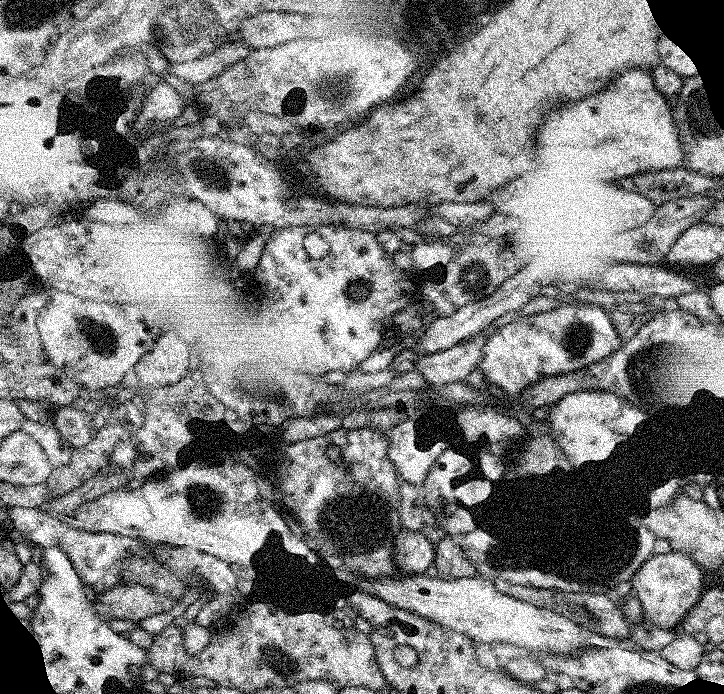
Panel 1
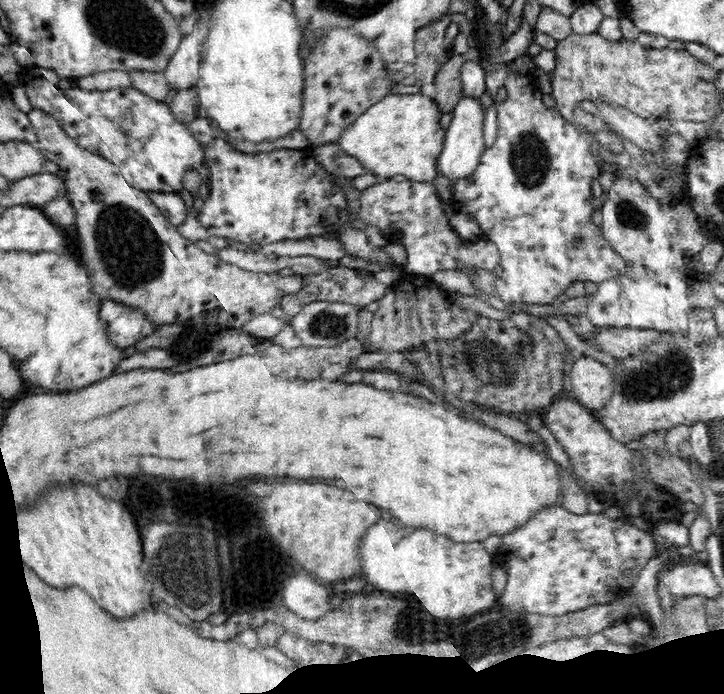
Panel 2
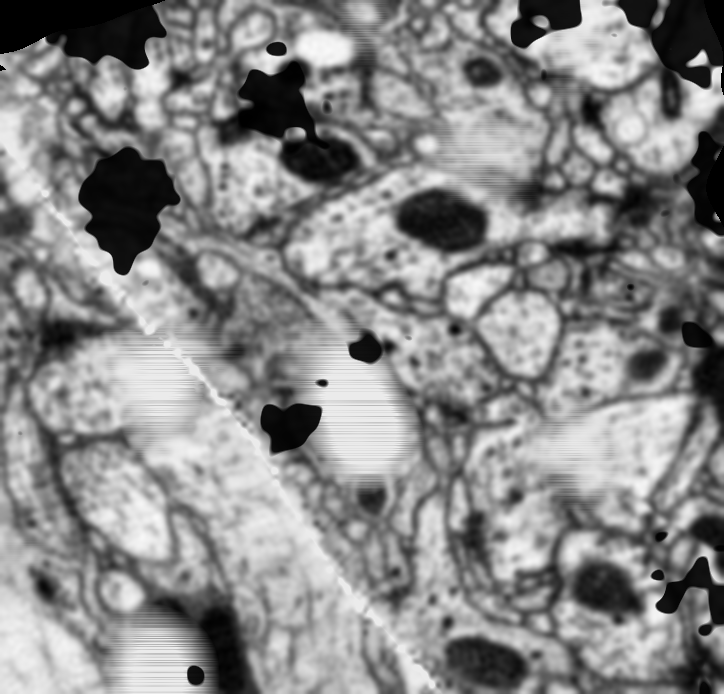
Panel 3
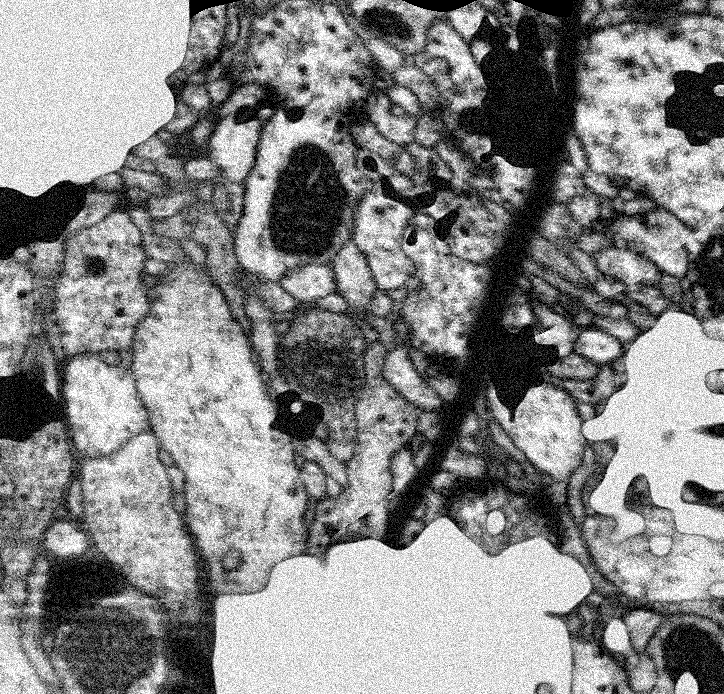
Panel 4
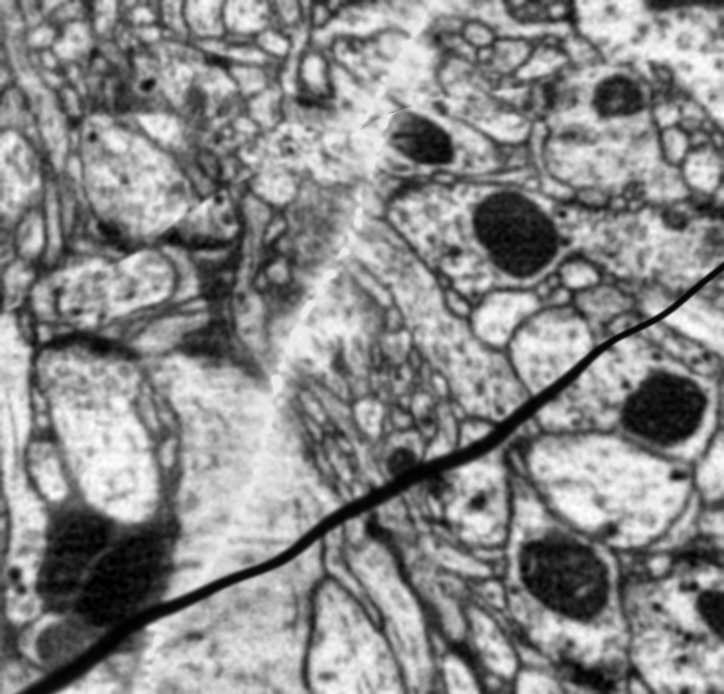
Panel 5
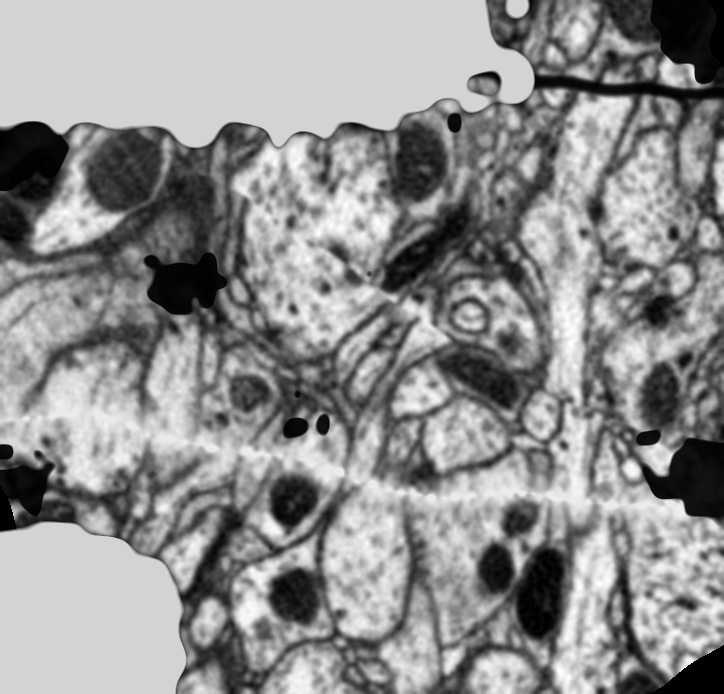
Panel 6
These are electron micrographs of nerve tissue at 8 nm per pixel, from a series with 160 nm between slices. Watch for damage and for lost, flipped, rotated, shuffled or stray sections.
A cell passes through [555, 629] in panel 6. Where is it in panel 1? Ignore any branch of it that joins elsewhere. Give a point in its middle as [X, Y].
[598, 614]

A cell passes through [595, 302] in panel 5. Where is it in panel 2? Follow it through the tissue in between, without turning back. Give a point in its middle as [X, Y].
[448, 90]

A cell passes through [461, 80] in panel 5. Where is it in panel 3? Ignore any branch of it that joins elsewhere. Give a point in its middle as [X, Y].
[393, 93]

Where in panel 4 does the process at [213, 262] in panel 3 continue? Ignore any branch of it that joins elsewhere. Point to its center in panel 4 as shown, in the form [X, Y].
[306, 285]

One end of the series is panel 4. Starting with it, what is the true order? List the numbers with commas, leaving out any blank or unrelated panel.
4, 2, 3, 5, 1, 6

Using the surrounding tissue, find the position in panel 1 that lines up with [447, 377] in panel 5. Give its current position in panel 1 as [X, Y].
[431, 382]

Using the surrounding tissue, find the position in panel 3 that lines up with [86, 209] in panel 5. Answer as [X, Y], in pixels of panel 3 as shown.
[84, 298]

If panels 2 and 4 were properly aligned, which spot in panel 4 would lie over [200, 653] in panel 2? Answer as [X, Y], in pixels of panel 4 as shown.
[13, 652]

